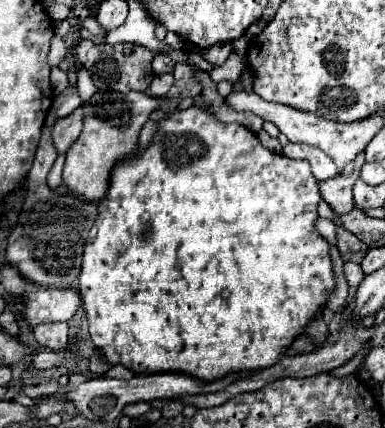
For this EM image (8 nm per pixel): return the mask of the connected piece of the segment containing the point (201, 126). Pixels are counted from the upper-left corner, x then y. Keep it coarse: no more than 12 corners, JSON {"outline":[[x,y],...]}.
{"outline":[[189,107],[79,291],[109,365],[277,363],[335,291],[309,161]]}

